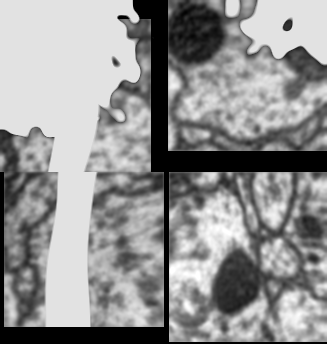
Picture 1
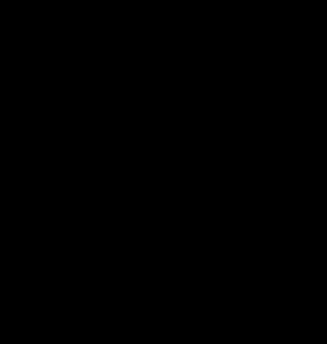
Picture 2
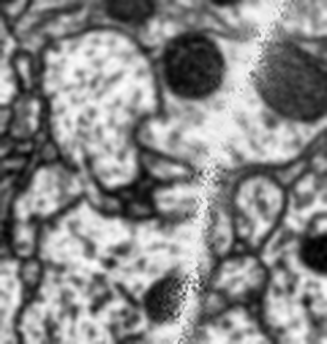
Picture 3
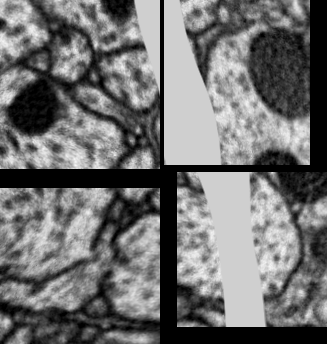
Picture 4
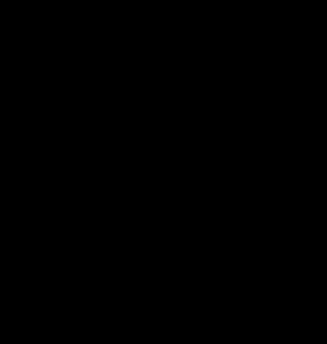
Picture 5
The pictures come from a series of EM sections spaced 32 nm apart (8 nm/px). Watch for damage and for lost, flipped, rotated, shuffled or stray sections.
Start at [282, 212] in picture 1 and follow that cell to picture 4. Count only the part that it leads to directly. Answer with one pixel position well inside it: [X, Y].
[136, 78]

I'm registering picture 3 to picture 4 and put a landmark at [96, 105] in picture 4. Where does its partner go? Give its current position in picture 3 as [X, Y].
[219, 236]

